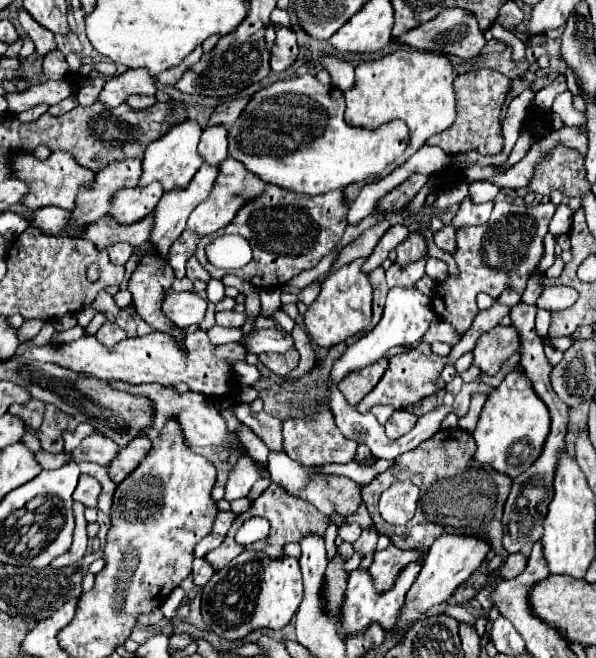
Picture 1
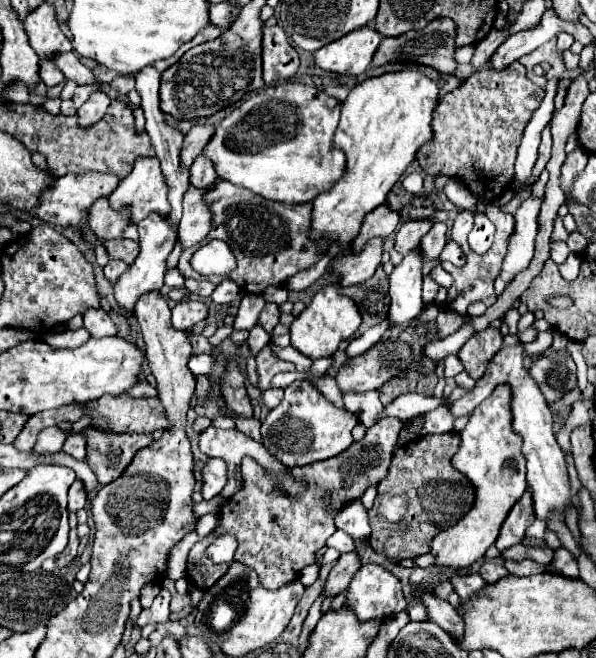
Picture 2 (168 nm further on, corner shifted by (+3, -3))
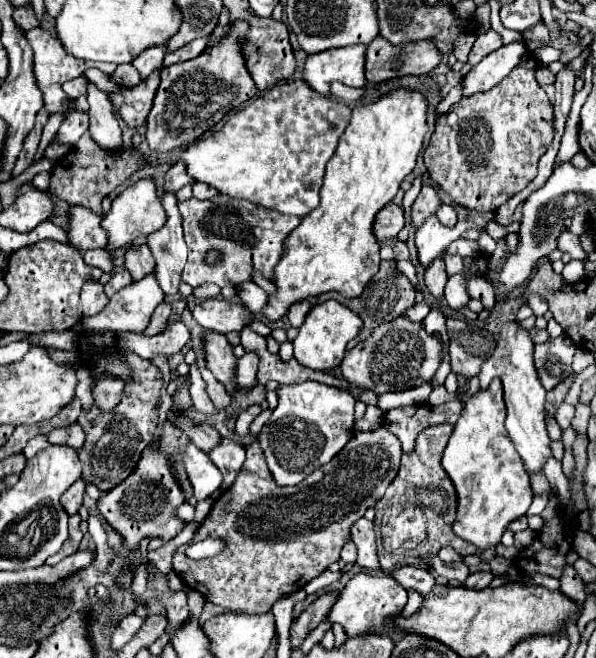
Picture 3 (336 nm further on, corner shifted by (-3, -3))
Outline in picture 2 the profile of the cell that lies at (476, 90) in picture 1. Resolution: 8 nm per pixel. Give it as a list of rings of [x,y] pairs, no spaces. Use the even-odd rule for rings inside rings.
[[[513,62],[503,74],[479,70],[461,86],[445,94],[433,112],[433,138],[417,152],[419,166],[429,176],[457,176],[471,194],[483,202],[493,202],[503,196],[515,176],[513,164],[523,130],[539,108],[545,90],[527,78],[525,66]]]

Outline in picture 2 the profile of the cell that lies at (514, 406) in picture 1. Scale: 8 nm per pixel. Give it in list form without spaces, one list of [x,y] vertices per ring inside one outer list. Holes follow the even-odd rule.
[[[499,384],[493,394],[483,400],[469,416],[467,426],[459,432],[461,436],[461,444],[457,454],[451,458],[453,468],[457,468],[461,474],[465,474],[469,478],[469,482],[475,488],[475,502],[471,506],[471,510],[457,522],[457,526],[451,526],[449,530],[439,532],[433,542],[431,542],[431,552],[437,554],[435,566],[443,566],[443,568],[451,568],[451,570],[461,570],[465,566],[471,566],[473,562],[481,560],[483,554],[487,552],[489,546],[495,544],[497,536],[499,536],[499,528],[503,524],[503,520],[507,518],[511,506],[523,496],[523,492],[527,490],[525,486],[525,458],[521,458],[521,438],[517,438],[517,434],[513,434],[511,430],[511,390],[505,384]]]

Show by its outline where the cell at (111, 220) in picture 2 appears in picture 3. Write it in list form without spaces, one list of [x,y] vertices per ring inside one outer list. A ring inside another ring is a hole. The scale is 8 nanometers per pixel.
[[[73,206],[69,210],[71,218],[71,230],[67,232],[71,246],[77,250],[87,250],[87,248],[103,248],[107,246],[107,232],[101,226],[101,216],[83,208],[83,206]]]

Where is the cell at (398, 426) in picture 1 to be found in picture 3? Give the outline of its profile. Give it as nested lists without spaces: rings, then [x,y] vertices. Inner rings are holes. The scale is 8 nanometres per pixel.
[[[385,428],[373,432],[355,432],[351,442],[327,464],[309,474],[303,482],[295,486],[279,486],[271,472],[267,470],[267,462],[259,442],[247,446],[247,460],[243,470],[239,470],[233,486],[221,494],[221,498],[213,504],[211,514],[203,520],[195,540],[203,540],[207,536],[223,538],[227,542],[227,550],[221,556],[191,560],[185,556],[185,550],[177,548],[173,556],[173,570],[181,576],[181,580],[191,588],[207,596],[207,602],[223,606],[225,610],[243,610],[243,612],[265,612],[279,598],[301,590],[309,580],[319,576],[331,562],[339,560],[339,552],[343,544],[349,540],[349,528],[355,524],[367,508],[373,508],[377,500],[383,498],[387,486],[395,480],[401,458],[401,442]]]

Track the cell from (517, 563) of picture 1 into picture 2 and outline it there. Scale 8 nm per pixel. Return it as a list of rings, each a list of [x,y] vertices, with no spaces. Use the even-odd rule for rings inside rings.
[[[483,562],[479,568],[479,574],[485,582],[497,582],[499,578],[503,578],[507,574],[507,570],[501,564],[493,564],[493,562]]]

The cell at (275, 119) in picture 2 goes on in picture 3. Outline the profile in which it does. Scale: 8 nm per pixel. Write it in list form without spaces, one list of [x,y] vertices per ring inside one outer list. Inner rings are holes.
[[[301,80],[277,84],[259,94],[243,108],[239,108],[221,130],[203,138],[197,146],[187,148],[179,158],[187,164],[187,172],[199,180],[215,186],[221,194],[243,198],[253,204],[273,208],[281,214],[305,216],[319,206],[319,192],[325,176],[325,164],[333,156],[335,138],[343,134],[349,124],[351,108],[331,96],[311,92],[311,86]]]

